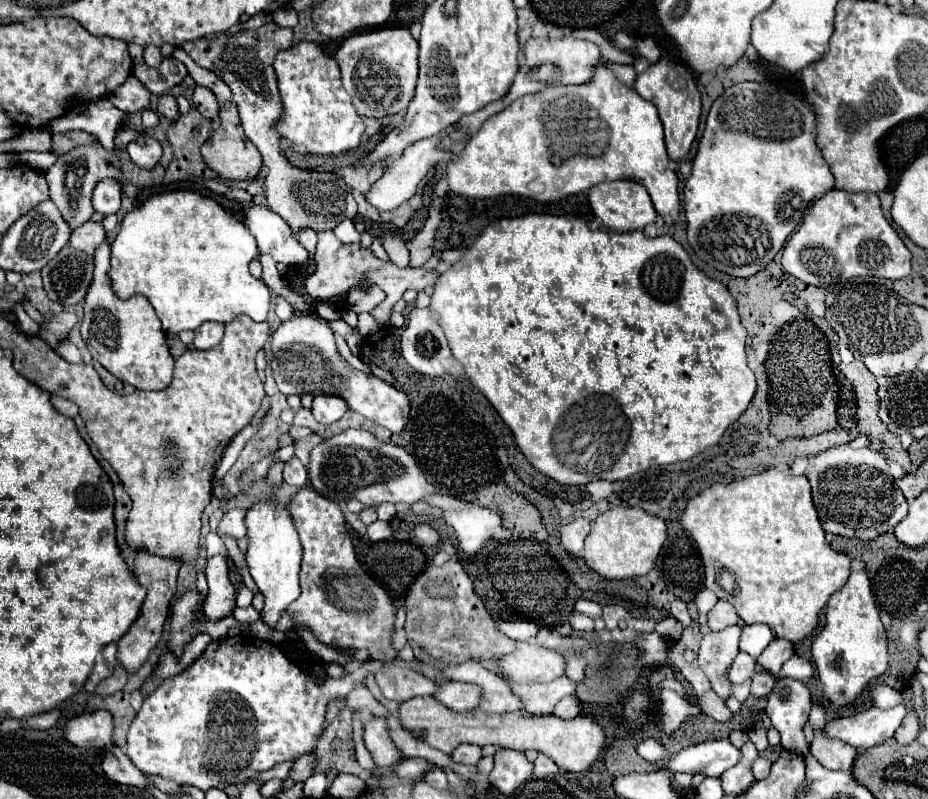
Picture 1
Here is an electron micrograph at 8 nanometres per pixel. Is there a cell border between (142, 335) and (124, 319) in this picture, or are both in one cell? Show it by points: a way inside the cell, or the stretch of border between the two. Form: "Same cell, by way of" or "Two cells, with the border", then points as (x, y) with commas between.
Same cell, by way of (134, 330)

